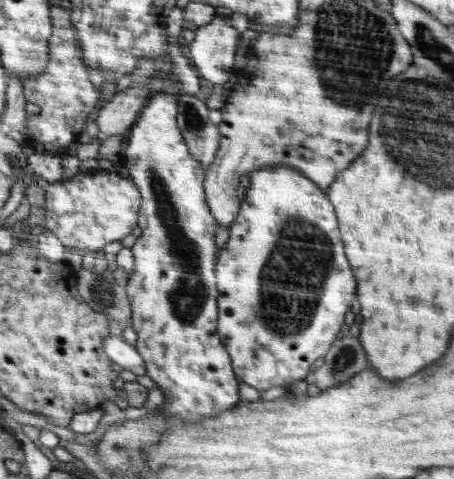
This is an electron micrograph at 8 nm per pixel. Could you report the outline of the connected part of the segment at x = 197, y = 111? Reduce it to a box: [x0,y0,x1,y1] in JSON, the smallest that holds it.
[177,93,220,172]

